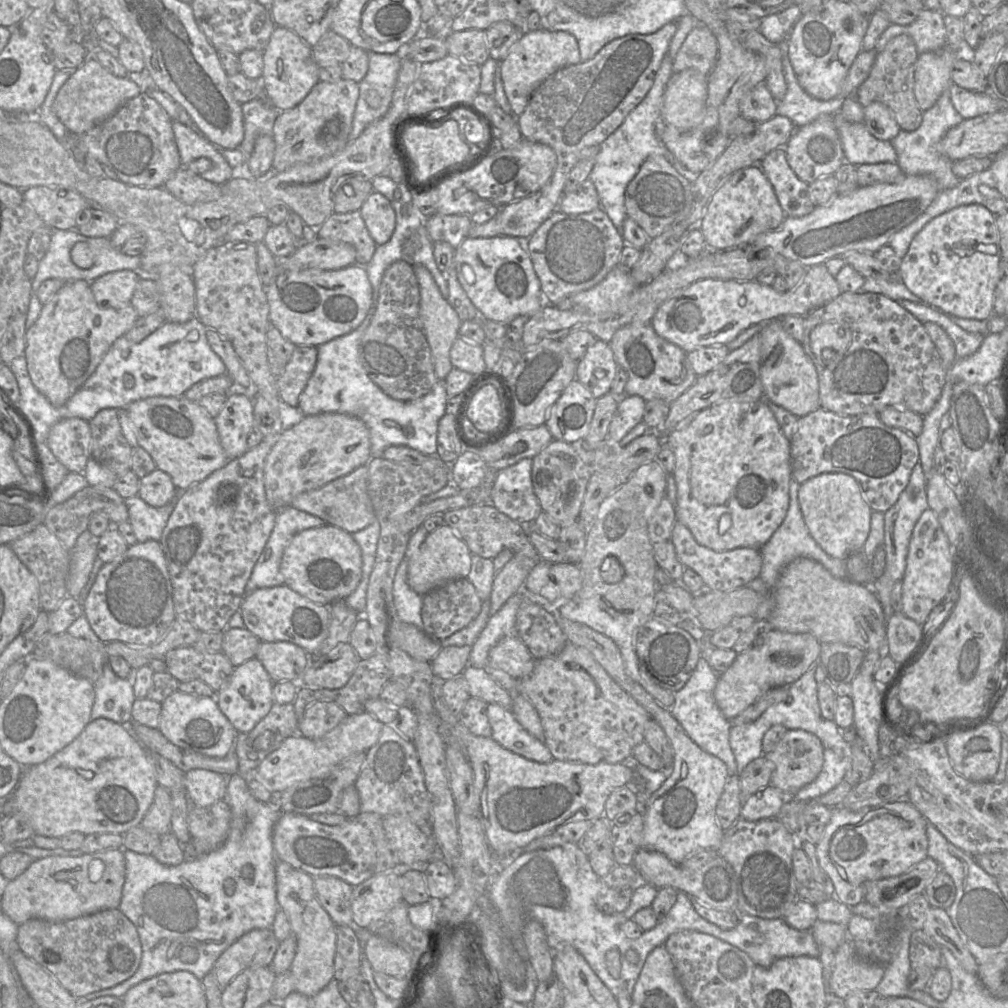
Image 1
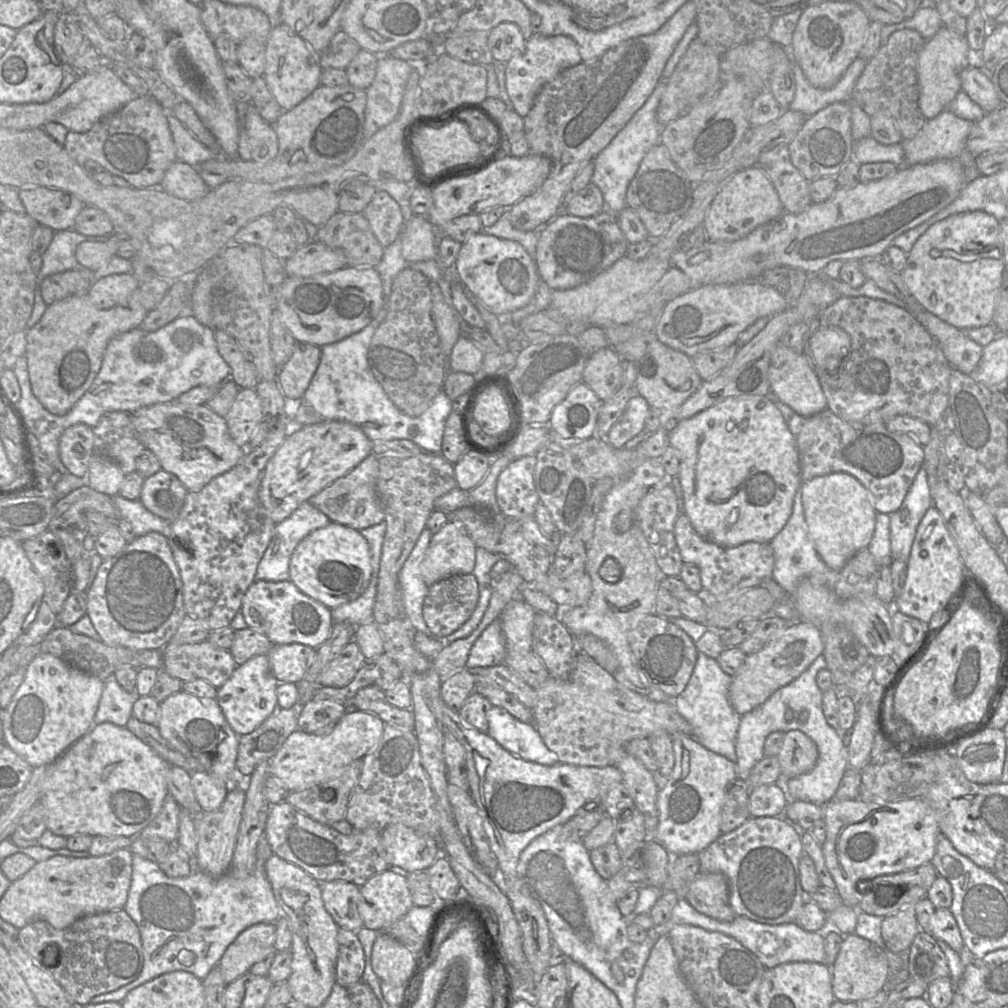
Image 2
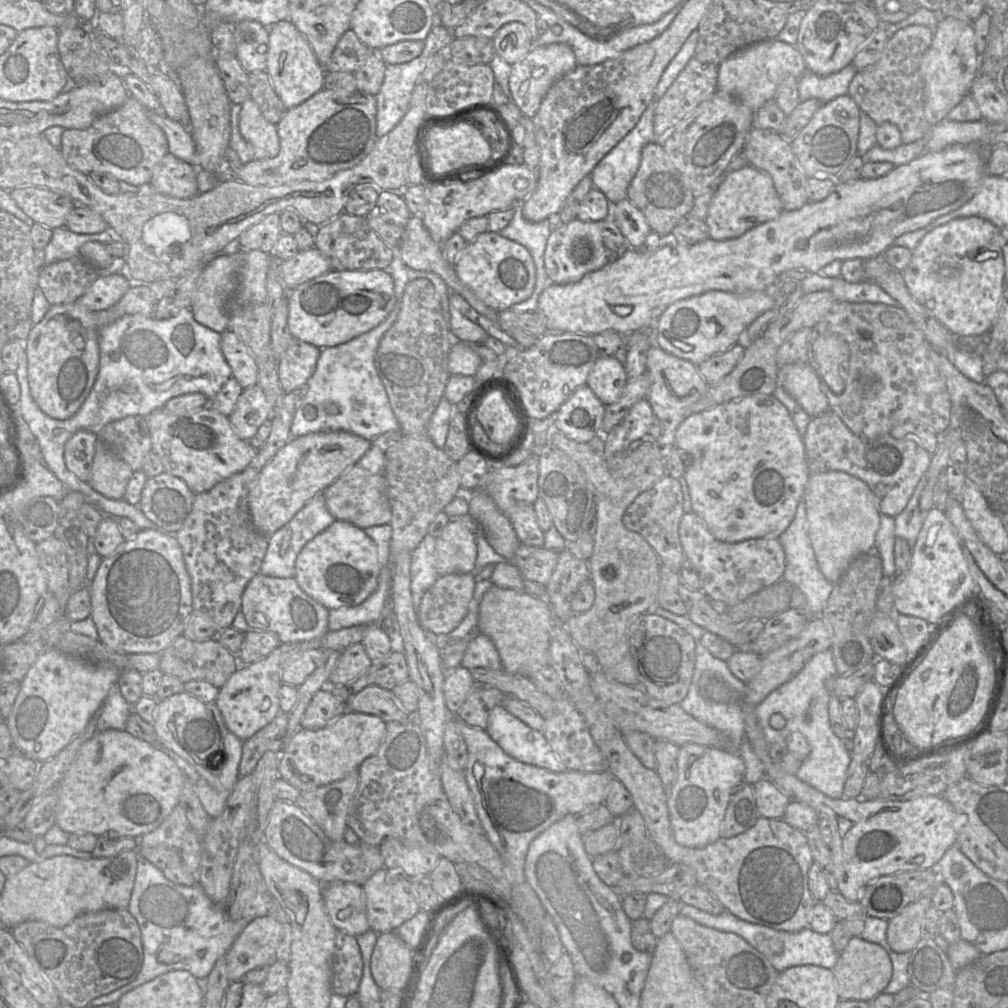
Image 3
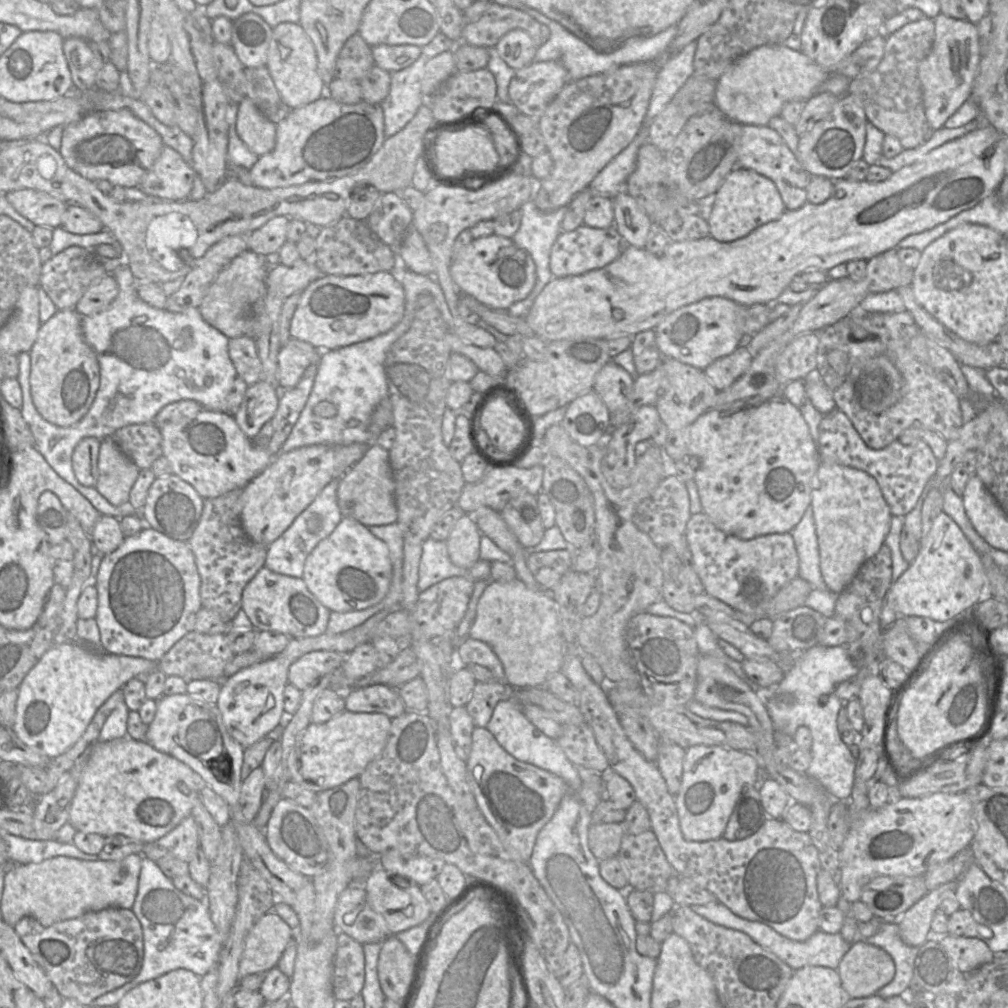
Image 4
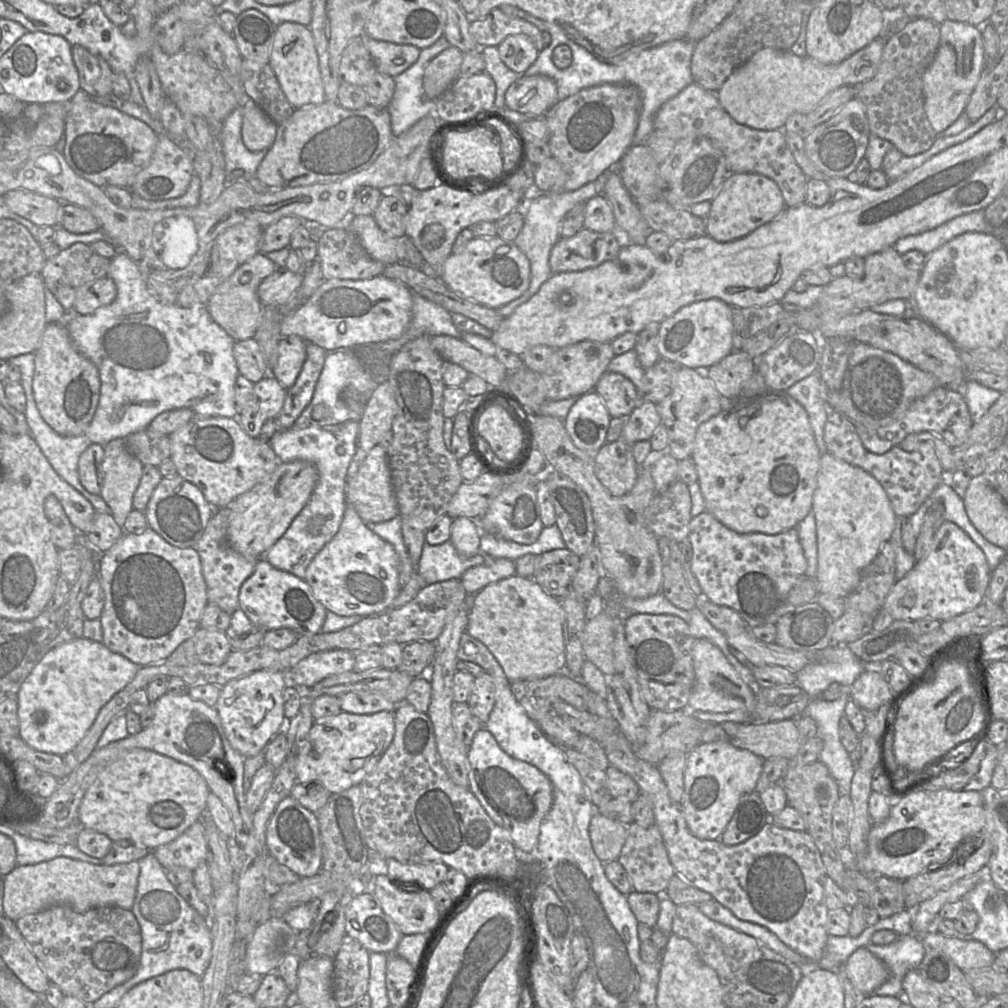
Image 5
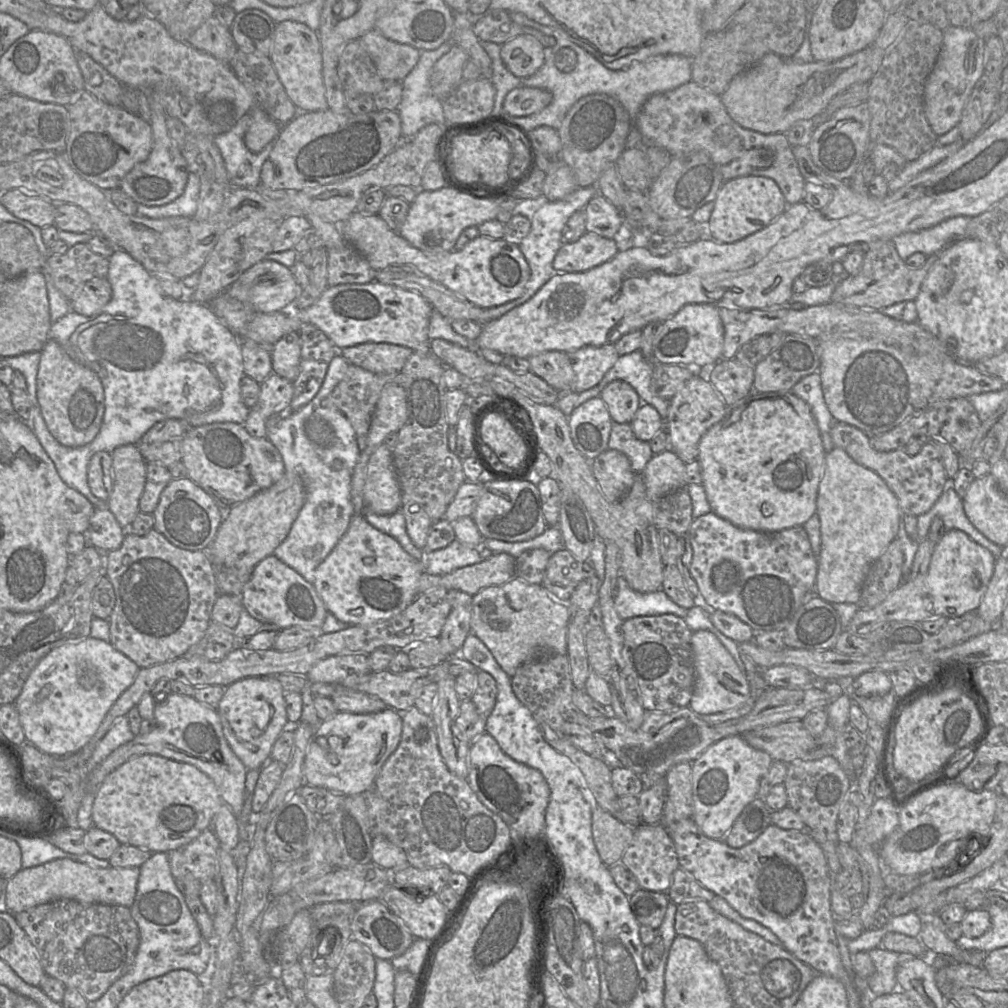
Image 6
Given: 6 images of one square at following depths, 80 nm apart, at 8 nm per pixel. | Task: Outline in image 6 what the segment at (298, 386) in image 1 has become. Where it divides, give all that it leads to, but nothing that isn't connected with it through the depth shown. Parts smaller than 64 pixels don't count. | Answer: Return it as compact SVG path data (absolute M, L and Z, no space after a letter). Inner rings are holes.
M298 331L285 334L271 348L272 372L289 381L299 374L301 338Z

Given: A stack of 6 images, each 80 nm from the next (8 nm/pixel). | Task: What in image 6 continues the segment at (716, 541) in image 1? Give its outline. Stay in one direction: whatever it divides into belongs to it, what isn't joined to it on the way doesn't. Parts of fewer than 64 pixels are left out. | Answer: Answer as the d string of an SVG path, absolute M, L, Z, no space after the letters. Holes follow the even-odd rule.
M791 391L752 392L743 403L728 406L725 417L701 437L697 461L712 512L742 529L777 532L803 526L816 513L826 454L817 423L804 400Z

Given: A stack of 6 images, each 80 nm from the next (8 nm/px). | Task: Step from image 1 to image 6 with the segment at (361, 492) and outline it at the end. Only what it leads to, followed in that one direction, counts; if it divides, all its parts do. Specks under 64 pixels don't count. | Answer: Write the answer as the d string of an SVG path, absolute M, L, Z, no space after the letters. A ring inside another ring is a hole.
M380 444L371 454L363 489L365 506L379 515L398 511L402 504L402 492L396 476L392 449Z

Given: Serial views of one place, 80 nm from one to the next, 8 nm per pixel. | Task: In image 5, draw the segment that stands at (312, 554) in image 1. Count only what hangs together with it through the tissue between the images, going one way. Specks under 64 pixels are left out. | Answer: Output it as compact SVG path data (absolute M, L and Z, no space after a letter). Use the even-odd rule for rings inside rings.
M346 504L337 533L313 557L304 580L329 612L340 616L377 615L389 610L399 593L398 556L393 546L371 531L354 507Z

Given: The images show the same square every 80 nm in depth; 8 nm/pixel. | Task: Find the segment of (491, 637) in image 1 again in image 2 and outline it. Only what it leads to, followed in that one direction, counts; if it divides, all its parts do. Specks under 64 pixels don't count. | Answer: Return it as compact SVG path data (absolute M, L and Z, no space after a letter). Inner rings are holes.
M495 619L473 644L466 669L487 668L504 663L506 656L505 636L500 619Z

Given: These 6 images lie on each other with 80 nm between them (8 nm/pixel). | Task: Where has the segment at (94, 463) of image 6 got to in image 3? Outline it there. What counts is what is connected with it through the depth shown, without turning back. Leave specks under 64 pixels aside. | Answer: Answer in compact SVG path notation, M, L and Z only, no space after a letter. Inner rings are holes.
M78 431L65 443L64 461L66 467L83 482L90 480L98 442L97 434L89 431Z

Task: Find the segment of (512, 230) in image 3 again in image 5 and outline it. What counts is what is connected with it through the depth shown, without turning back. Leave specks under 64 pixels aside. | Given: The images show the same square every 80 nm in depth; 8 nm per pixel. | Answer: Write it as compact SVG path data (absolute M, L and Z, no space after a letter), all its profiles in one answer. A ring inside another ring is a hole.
M593 182L581 188L564 193L540 193L535 194L527 214L524 217L524 225L514 240L515 245L527 256L530 262L530 285L529 288L517 299L511 301L510 306L521 305L527 302L540 289L541 285L548 280L552 271L549 266L550 253L553 246L561 238L561 223L565 215L579 203L586 203L597 195Z

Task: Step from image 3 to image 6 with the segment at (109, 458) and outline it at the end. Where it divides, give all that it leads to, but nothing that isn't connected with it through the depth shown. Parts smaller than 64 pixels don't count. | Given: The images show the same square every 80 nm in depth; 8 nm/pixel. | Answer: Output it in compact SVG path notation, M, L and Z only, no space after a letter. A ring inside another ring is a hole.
M123 445L112 453L112 489L108 509L117 522L128 529L139 510L146 482L146 464L137 445Z

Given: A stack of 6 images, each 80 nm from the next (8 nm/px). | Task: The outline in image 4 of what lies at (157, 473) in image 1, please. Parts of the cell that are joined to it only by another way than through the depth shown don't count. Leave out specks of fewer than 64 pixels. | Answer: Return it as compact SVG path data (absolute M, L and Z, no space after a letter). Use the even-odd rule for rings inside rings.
M171 474L157 477L150 486L146 502L140 511L146 526L164 534L170 539L188 542L196 529L203 510L204 499L192 485Z

